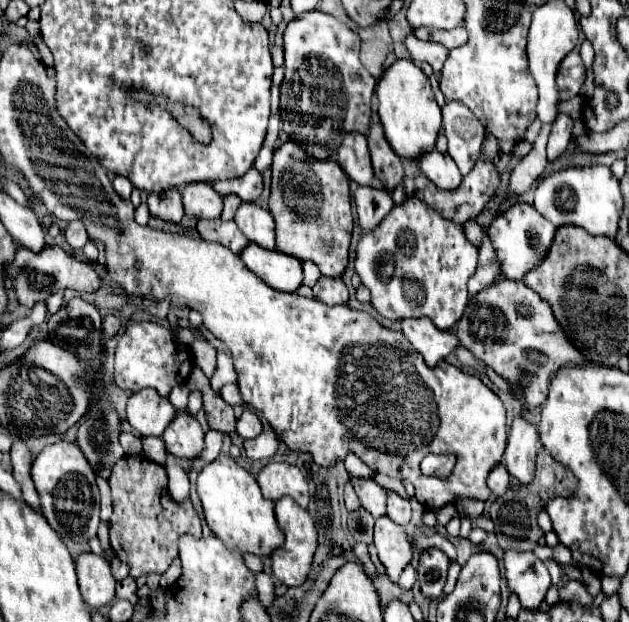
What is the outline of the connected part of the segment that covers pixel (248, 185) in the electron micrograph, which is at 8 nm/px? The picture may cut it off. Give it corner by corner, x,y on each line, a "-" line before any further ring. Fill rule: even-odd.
251,167
243,177
227,179
227,181
215,181
213,189
221,197
225,197
225,195
237,195
237,197
241,197
241,201
253,203
263,193
263,181
261,181
259,171

